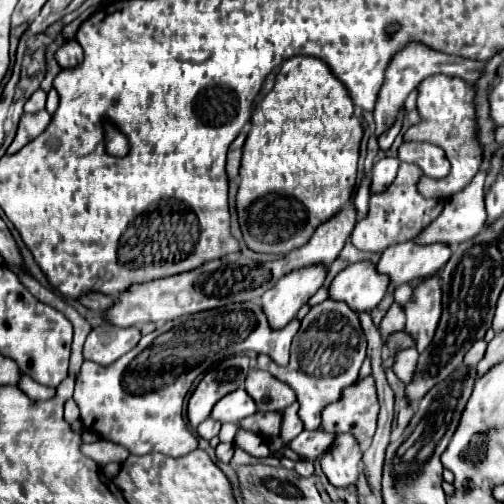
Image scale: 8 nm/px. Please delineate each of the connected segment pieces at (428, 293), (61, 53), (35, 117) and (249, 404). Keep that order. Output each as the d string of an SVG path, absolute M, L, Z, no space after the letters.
M431 275L413 287L413 297L405 305L407 333L415 337L417 351L421 353L433 339L441 315L441 285L439 275Z
M67 39L55 53L55 59L61 67L73 67L83 59L83 51L81 45L77 43L77 39Z
M43 109L39 113L23 113L19 119L19 127L17 127L17 135L13 139L13 143L9 145L7 153L15 153L21 147L25 147L31 139L35 139L39 133L43 133L43 129L49 125L51 115Z
M239 387L235 393L227 393L227 397L215 403L211 417L219 423L235 423L251 413L255 413L255 401L251 401L249 393Z

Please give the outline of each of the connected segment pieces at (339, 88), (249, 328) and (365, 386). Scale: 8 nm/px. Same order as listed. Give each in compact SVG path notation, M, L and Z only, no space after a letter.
M291 57L291 59L287 59L281 65L279 73L275 75L273 89L253 109L251 131L249 131L245 145L243 145L243 161L241 161L241 167L239 167L241 183L237 191L237 217L239 217L243 243L249 249L253 249L255 253L269 253L269 255L287 255L293 249L305 245L311 239L317 225L327 221L329 217L333 217L351 199L353 187L355 187L355 177L357 177L357 159L359 159L361 137L363 137L363 129L361 129L359 119L353 115L353 101L351 101L347 89L343 87L343 83L327 69L327 65L321 59L315 59L315 57Z
M245 301L245 303L231 303L223 305L219 309L201 311L195 315L179 317L167 323L159 323L157 329L137 343L129 353L119 357L115 363L103 367L91 361L85 361L81 367L81 373L77 375L75 383L75 403L81 409L81 423L87 431L93 431L97 437L115 441L129 449L131 455L147 455L147 453L163 453L169 457L183 457L191 453L197 447L197 437L189 431L187 423L183 421L183 399L189 393L193 381L205 373L213 363L245 353L265 353L275 363L287 365L289 361L289 347L291 339L299 329L299 319L289 321L283 329L271 329L267 315L263 313L263 307L259 301Z
M369 375L343 389L339 401L323 407L321 427L333 433L351 433L361 445L361 451L367 451L377 427L377 415L375 379Z

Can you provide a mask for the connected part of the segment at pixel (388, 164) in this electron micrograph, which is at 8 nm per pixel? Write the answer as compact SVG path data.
M381 159L379 163L375 163L373 171L371 171L371 189L373 191L383 191L395 177L399 171L401 161L399 159Z

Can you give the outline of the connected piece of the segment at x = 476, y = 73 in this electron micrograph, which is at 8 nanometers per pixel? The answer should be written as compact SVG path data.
M411 41L407 43L407 47L399 49L393 59L387 65L387 77L383 81L383 89L379 91L375 109L373 109L373 119L375 119L375 135L381 135L395 119L397 109L405 103L407 95L427 77L443 73L449 77L459 77L467 83L473 83L481 77L481 69L483 69L483 61L471 61L471 59L461 59L461 57L451 57L451 55L443 55L431 47L425 47L421 41Z

